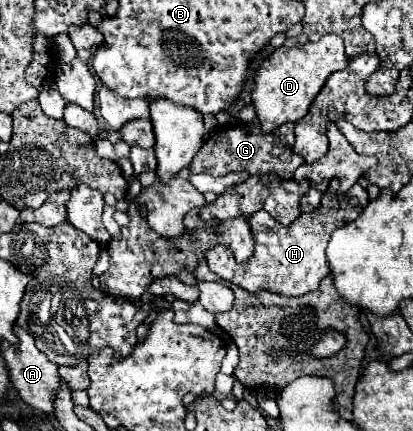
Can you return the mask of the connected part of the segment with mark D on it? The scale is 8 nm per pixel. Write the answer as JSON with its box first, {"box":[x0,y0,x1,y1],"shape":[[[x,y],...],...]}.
{"box":[250,34,348,132],"shape":[[[326,34],[318,42],[306,42],[292,48],[288,46],[276,48],[256,70],[254,88],[250,92],[252,106],[260,120],[260,128],[264,132],[272,132],[274,128],[286,122],[296,122],[304,118],[310,108],[310,102],[326,84],[326,78],[336,70],[344,70],[346,66],[348,58],[344,54],[340,36],[336,34]]]}

